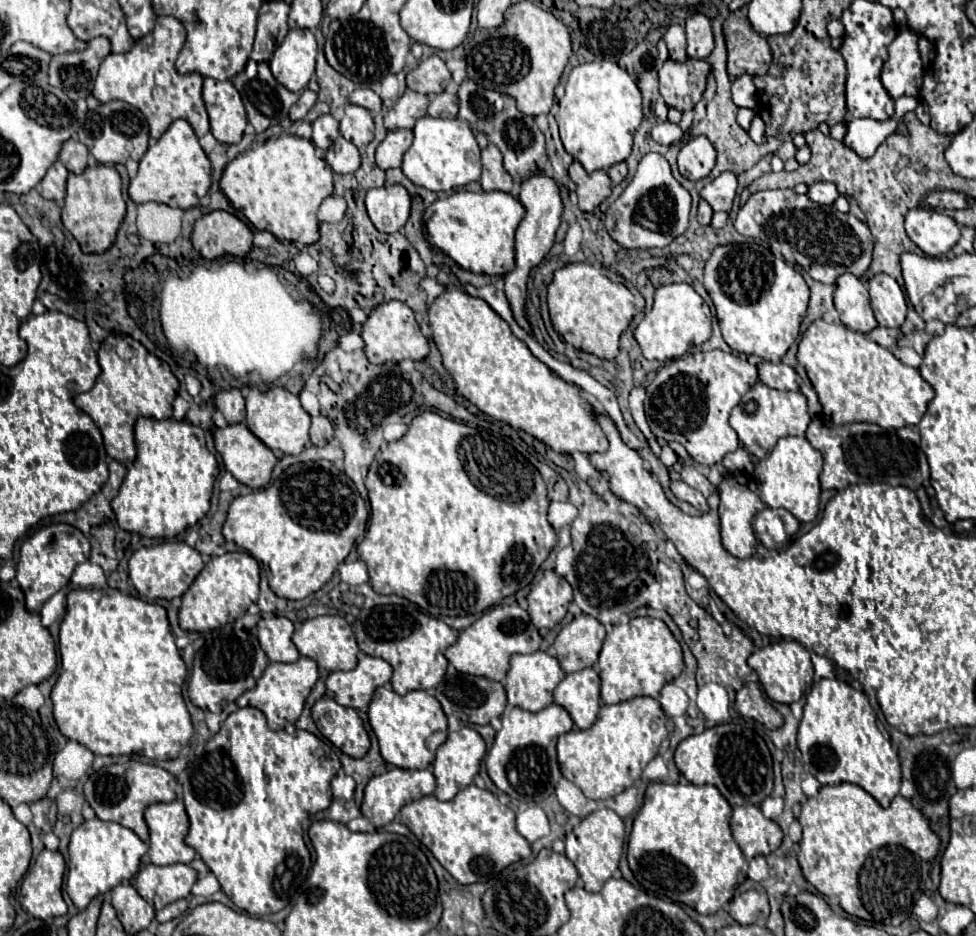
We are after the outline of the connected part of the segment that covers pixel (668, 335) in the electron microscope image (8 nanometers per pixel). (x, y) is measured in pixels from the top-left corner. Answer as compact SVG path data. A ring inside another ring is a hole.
M688 283L662 285L660 289L656 289L652 311L644 315L644 319L634 331L634 339L638 341L642 355L648 361L678 359L692 347L708 341L710 335L712 335L712 313L708 305L702 301L702 297Z

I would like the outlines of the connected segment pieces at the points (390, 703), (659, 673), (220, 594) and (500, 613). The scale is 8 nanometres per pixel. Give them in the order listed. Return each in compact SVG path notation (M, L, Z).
M388 685L378 687L374 691L374 697L368 709L368 721L372 731L376 733L384 761L400 769L430 767L434 761L436 749L446 741L446 735L448 735L448 725L446 725L446 715L442 711L442 705L438 703L436 697L432 697L422 689L408 691L406 695L398 695Z
M634 617L628 623L614 625L614 629L606 635L598 669L602 679L602 701L606 705L614 705L638 695L656 699L662 687L684 671L684 657L680 643L674 639L662 619Z
M226 553L222 557L212 557L204 571L196 577L190 589L182 595L180 607L180 627L184 631L210 631L220 625L232 623L240 613L258 599L260 567L258 561L248 553Z
M496 605L484 611L474 621L468 629L464 629L454 645L446 649L446 659L456 667L460 673L468 675L480 675L488 677L492 681L504 681L508 667L510 667L510 657L514 653L534 653L540 649L542 637L538 629L532 625L528 613L520 605Z

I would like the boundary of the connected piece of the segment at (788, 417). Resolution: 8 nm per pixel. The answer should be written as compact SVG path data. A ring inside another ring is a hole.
M758 381L734 407L730 415L730 425L738 433L738 439L744 443L748 453L756 459L764 459L780 437L804 435L810 419L812 417L808 413L806 397L800 391L778 391Z

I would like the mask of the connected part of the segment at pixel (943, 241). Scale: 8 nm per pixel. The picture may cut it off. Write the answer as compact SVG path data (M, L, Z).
M922 207L908 211L906 233L930 257L948 253L960 239L960 227L952 217Z

